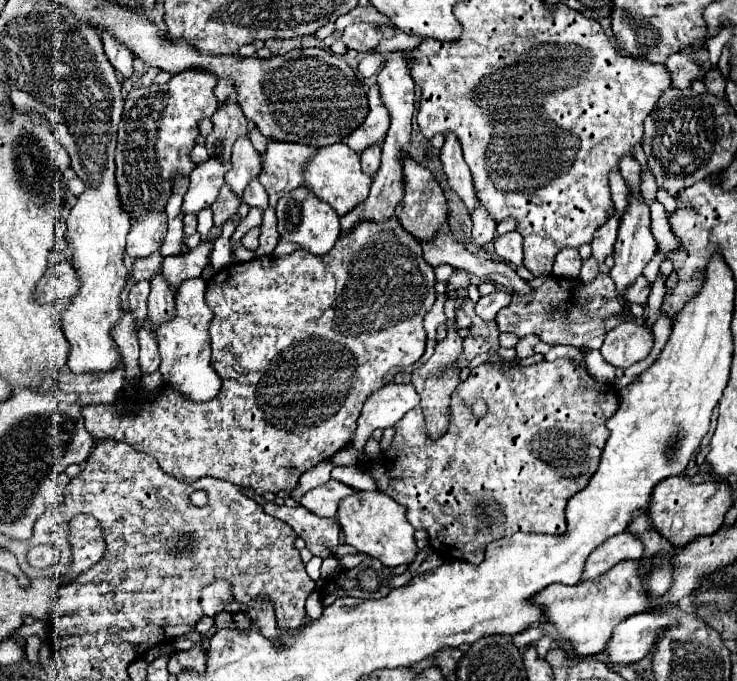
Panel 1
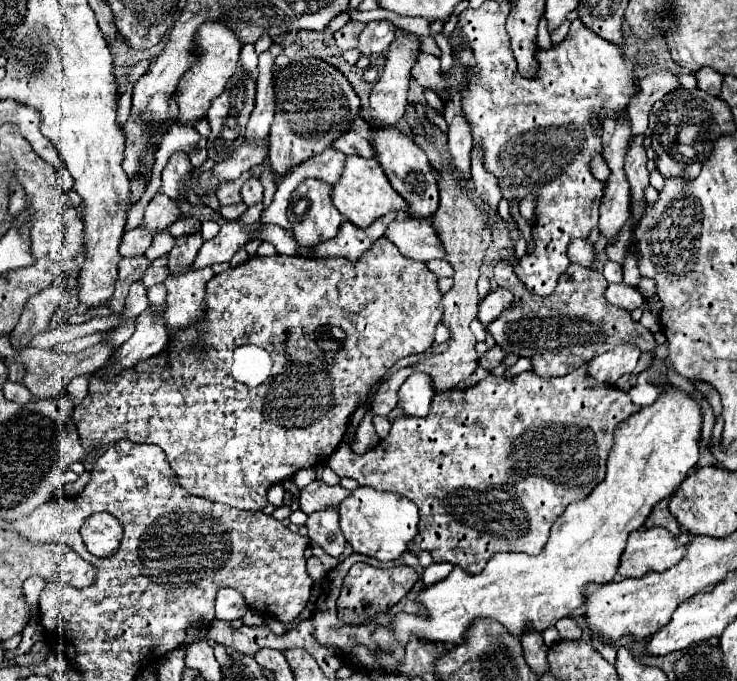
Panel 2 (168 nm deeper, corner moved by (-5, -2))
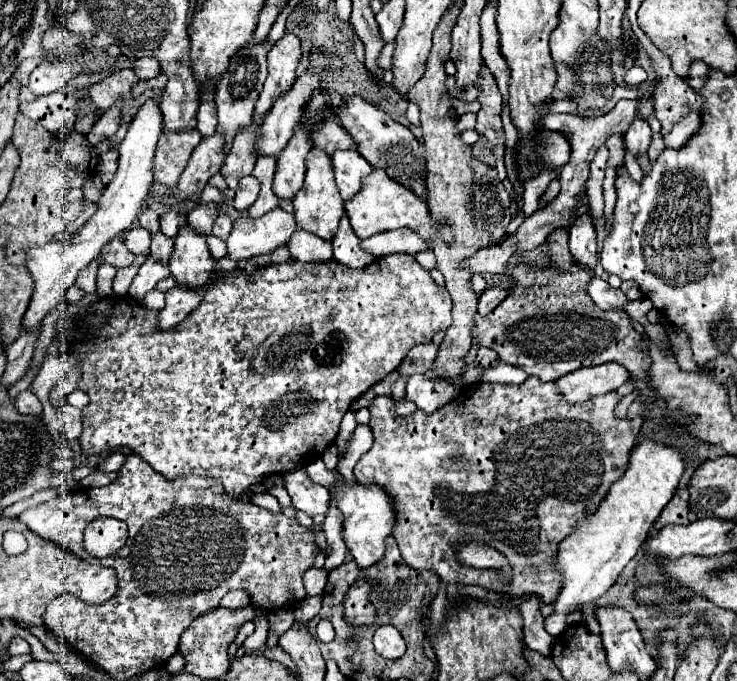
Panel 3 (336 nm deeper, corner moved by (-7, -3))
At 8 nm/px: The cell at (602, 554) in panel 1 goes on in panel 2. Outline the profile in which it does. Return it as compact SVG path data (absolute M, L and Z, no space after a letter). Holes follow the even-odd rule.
M665 527L639 529L629 535L627 549L621 557L617 579L641 577L645 571L665 571L685 557L685 547L691 535L685 539L673 537Z

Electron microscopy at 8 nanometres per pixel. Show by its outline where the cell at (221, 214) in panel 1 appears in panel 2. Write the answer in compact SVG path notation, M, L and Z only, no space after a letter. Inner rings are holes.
M245 173L245 175L241 175L241 177L235 179L235 181L221 183L221 187L217 187L217 197L219 197L221 205L237 205L237 203L241 203L239 191L241 191L243 183L245 183L249 177L251 177L251 173Z

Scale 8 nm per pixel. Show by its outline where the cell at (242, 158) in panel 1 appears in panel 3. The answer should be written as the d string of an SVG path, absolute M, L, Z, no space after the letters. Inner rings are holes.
M285 34L279 42L273 44L271 52L267 54L267 68L269 76L265 80L263 92L255 104L255 118L265 116L265 112L271 110L271 106L291 90L295 82L295 68L301 58L301 46L299 38L295 34Z

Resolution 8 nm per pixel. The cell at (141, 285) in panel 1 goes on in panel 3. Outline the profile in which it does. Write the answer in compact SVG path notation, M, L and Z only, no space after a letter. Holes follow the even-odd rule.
M165 234L153 236L149 254L151 254L153 258L157 258L163 266L167 266L167 264L169 264L169 258L171 258L171 254L173 254L173 238L167 238Z

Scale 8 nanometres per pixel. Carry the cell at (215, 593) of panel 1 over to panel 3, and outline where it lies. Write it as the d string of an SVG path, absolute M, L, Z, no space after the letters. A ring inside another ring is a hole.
M235 590L235 592L229 592L223 596L221 600L221 606L223 608L229 608L229 610L241 610L241 608L247 608L251 604L251 598L247 596L247 592L243 590Z

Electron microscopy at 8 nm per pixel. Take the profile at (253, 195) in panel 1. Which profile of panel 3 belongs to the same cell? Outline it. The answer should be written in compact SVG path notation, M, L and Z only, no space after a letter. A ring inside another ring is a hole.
M247 176L239 182L235 190L235 210L247 210L259 196L259 180L255 176Z

